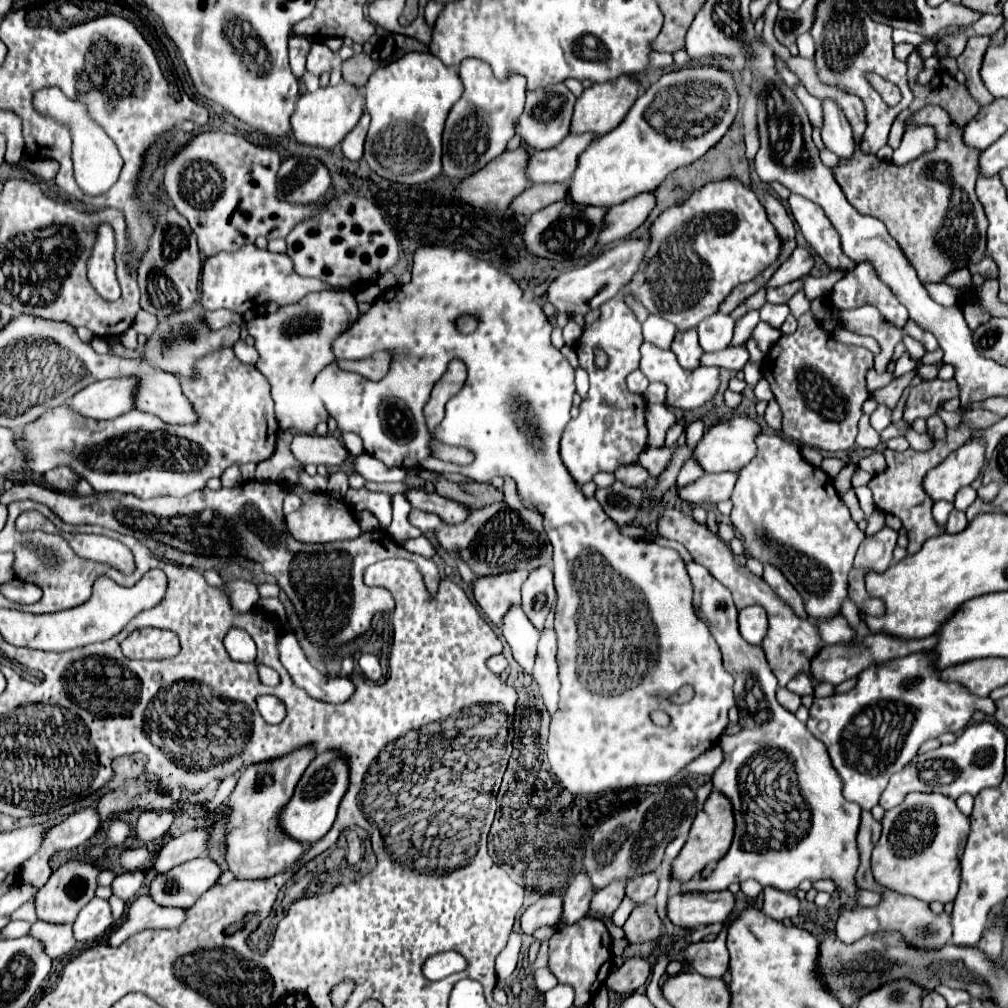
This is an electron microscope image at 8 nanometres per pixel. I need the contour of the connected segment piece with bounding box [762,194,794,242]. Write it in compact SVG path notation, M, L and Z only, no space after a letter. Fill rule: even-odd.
M764 194L762 196L762 206L770 218L770 222L774 224L778 236L786 242L786 240L792 240L794 238L794 222L792 218L788 216L786 208L782 206L782 202L778 198L774 198L772 194Z

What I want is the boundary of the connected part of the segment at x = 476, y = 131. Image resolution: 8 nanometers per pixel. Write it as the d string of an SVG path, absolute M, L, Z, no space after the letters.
M464 60L460 64L460 80L464 84L464 96L452 108L444 128L444 154L442 172L448 178L464 180L484 168L490 160L500 156L512 136L516 134L516 120L524 112L526 80L524 76L510 76L506 82L494 78L490 66L482 60Z

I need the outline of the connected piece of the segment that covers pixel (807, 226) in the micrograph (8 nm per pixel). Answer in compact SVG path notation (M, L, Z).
M790 194L788 206L798 222L804 238L812 244L812 248L836 270L836 268L854 268L854 260L846 258L840 248L840 236L826 218L826 214L818 208L818 204L806 200L804 196Z

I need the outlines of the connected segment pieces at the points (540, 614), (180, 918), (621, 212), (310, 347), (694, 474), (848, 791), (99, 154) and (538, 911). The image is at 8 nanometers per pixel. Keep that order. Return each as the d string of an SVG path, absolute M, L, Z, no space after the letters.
M542 566L532 570L522 586L522 610L538 630L542 630L548 612L554 610L556 590L552 578L552 568Z
M148 894L138 896L130 906L124 924L108 938L108 944L120 946L134 932L150 928L176 928L182 922L184 922L184 908L164 908L158 906Z
M644 192L644 196L634 196L624 204L616 204L616 208L610 208L606 216L606 226L600 232L598 244L606 246L630 236L636 228L640 228L646 222L652 208L654 208L654 200L652 200L652 194L648 192Z
M326 290L326 292L318 292L318 294L308 294L300 304L292 304L292 306L282 306L278 308L274 314L268 314L268 316L255 316L252 320L243 320L241 314L231 312L226 309L220 309L216 311L202 312L206 322L210 324L210 328L218 330L226 327L230 324L236 324L238 326L246 326L248 334L254 338L254 346L260 354L258 362L256 362L256 368L268 378L270 386L272 386L272 398L276 402L276 420L278 420L278 426L280 428L286 428L286 430L292 430L292 432L298 432L298 434L314 434L316 430L316 424L318 422L326 422L328 418L328 411L324 405L320 403L318 394L313 388L315 396L308 396L308 386L312 386L316 374L332 362L332 350L330 350L330 344L336 336L340 336L346 328L352 326L352 322L356 320L358 316L358 308L356 308L356 300L352 296L352 292L344 290L344 292L336 292L336 290Z
M688 458L686 462L684 462L684 468L680 468L680 472L678 472L678 486L684 486L684 484L692 484L692 482L696 482L700 476L704 476L706 472L700 468L700 464L696 464L696 460L692 460L692 458Z
M910 654L904 658L888 660L858 674L858 684L846 694L832 694L826 698L814 698L810 706L810 718L806 728L826 746L832 766L844 784L844 798L856 802L862 810L872 810L878 804L882 790L892 774L902 770L918 752L920 744L938 738L946 732L960 734L976 712L992 716L996 712L994 700L972 696L968 688L956 682L944 682L936 666L936 654Z
M42 88L42 91L34 92L32 100L36 112L62 122L70 130L74 176L76 176L78 186L90 196L98 196L98 194L106 192L118 180L118 174L122 168L122 158L116 150L116 144L110 140L110 136L88 114L86 104L70 100L68 96L62 94L60 88Z
M544 894L522 914L522 930L532 934L540 926L554 926L560 918L562 894Z

